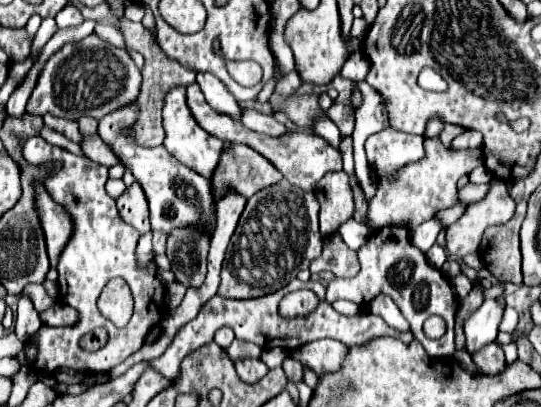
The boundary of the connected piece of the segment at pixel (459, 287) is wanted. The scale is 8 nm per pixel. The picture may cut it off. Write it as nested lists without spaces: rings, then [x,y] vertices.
[[[458,275],[458,277],[452,281],[452,285],[454,285],[454,293],[458,295],[458,299],[466,297],[468,291],[472,291],[472,283],[470,283],[470,279],[468,279],[466,275]]]

